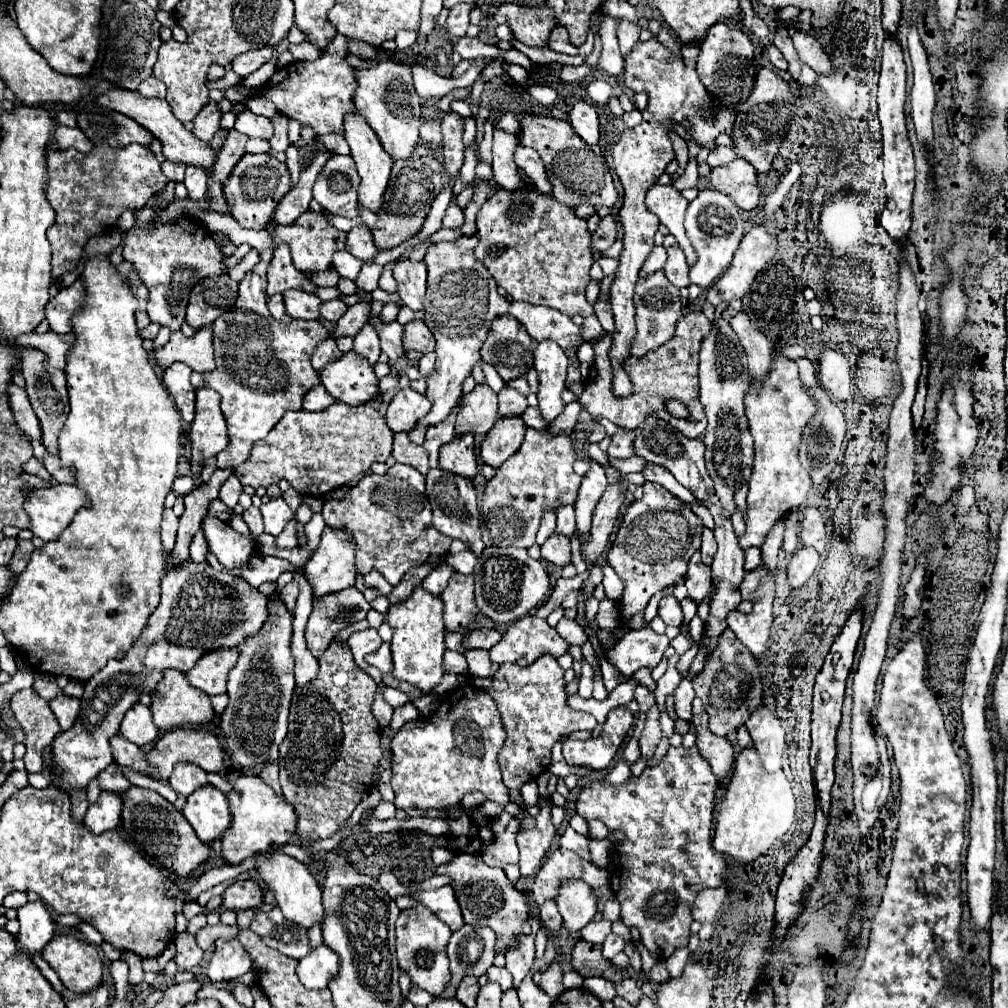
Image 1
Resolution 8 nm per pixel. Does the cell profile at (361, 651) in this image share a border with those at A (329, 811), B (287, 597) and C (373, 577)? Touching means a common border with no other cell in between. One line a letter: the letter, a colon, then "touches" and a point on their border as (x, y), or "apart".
A: touches (359, 665)
B: apart
C: apart

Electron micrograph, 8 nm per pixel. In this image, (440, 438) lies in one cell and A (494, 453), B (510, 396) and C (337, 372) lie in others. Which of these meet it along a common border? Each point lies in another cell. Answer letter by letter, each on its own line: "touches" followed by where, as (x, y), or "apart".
A: apart
B: apart
C: apart

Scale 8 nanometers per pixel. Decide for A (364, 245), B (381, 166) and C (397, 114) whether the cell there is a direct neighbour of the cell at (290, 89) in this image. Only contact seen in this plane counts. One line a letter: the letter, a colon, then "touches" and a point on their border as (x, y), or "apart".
A: apart
B: touches (343, 120)
C: touches (355, 89)

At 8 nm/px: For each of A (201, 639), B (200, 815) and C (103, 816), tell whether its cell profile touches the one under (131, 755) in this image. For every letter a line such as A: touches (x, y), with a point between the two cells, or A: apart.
A: touches (110, 746)
B: apart
C: apart

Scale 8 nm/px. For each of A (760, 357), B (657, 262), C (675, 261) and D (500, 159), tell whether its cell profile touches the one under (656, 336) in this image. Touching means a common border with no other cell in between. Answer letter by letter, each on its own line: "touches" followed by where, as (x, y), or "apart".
A: apart
B: touches (650, 275)
C: touches (668, 279)
D: apart

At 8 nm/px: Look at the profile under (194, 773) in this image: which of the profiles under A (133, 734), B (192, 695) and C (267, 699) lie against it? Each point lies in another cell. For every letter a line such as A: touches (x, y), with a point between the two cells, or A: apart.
A: apart
B: apart
C: apart

